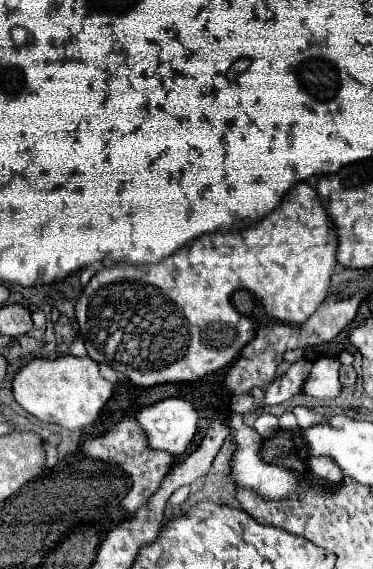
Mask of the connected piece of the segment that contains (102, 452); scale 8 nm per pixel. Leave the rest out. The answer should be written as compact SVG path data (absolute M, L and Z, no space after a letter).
M127 417L123 421L119 421L117 425L113 425L105 435L95 437L95 439L87 439L79 451L95 461L103 461L109 465L117 465L121 467L131 479L133 479L133 487L131 491L125 495L125 501L121 501L121 507L125 509L127 515L135 515L135 511L139 507L145 507L149 503L149 499L155 495L155 491L159 489L161 481L167 477L175 457L169 451L157 451L149 447L147 441L147 433L139 427L135 417Z

